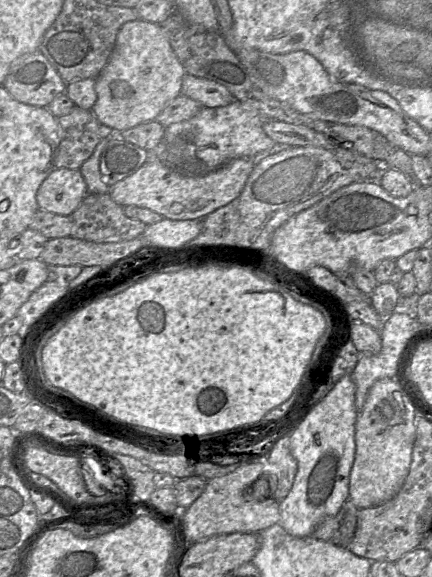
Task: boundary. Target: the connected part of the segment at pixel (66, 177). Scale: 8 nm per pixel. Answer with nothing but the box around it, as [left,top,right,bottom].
[38,168,88,216]

